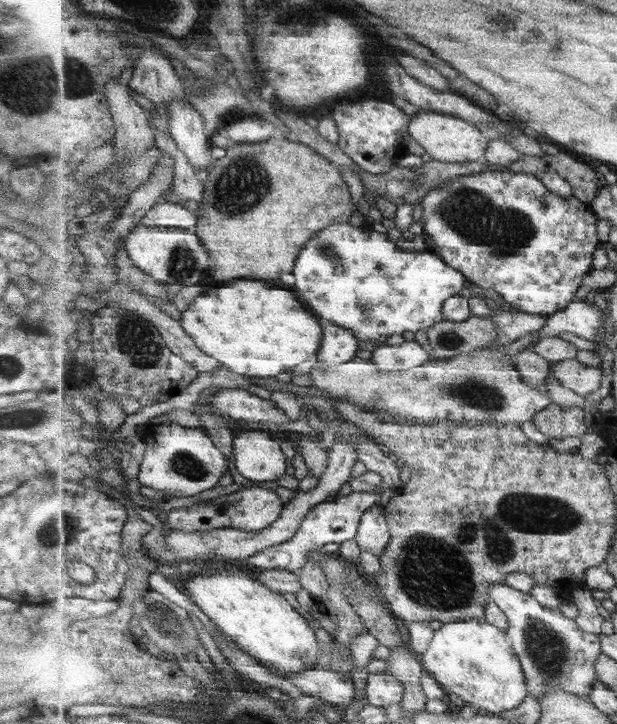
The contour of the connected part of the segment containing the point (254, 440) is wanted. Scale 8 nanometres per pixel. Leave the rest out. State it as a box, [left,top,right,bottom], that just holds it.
[233,429,287,483]

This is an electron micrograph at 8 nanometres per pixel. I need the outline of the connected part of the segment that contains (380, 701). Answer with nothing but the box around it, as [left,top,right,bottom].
[365,673,404,707]

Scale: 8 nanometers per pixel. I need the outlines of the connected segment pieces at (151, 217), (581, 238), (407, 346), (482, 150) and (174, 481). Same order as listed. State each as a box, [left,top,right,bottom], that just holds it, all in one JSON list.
[[140,200,198,231],[421,171,601,317],[372,341,429,370],[409,110,489,162],[138,423,230,496]]

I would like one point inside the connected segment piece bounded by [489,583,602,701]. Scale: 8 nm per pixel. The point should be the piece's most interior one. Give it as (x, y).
(555, 653)

